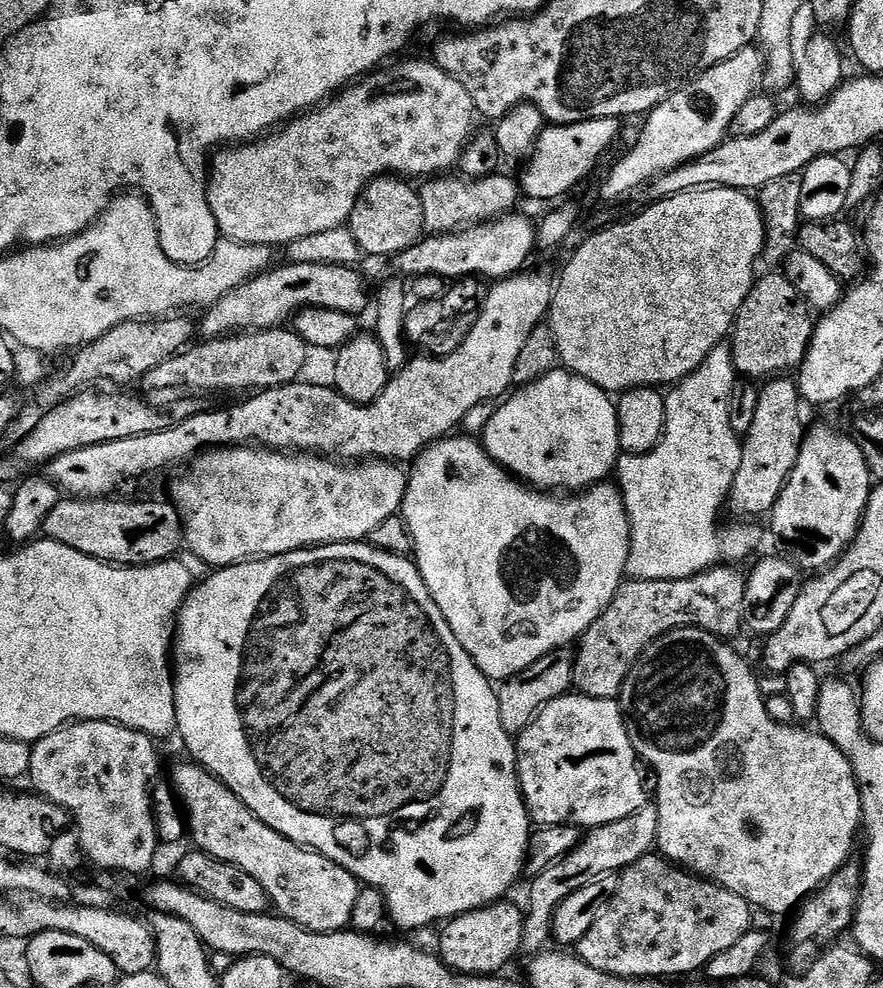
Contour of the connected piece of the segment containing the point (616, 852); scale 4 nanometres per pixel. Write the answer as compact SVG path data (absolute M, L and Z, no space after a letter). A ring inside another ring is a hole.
M652 802L642 806L642 810L630 814L630 818L622 818L618 822L610 822L585 831L578 847L535 873L536 877L528 888L528 905L525 903L522 908L523 943L537 944L535 947L540 950L547 949L548 940L553 939L552 919L556 907L567 896L574 894L574 890L586 886L592 880L599 880L602 876L623 873L624 869L629 868L638 858L649 855L657 847L659 835L660 810Z

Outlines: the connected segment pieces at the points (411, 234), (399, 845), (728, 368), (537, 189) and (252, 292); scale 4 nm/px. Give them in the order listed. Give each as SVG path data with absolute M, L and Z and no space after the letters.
M394 174L377 176L363 190L354 210L348 229L363 253L374 256L399 255L425 235L425 214L419 191L407 179Z
M351 540L351 541L350 541L350 542L346 542L346 543L345 543L345 544L320 544L320 545L318 545L318 547L317 547L317 548L299 548L299 549L298 549L298 550L294 550L294 551L293 551L293 552L287 552L287 553L286 553L286 554L278 554L278 555L277 555L277 556L261 556L261 557L260 557L260 559L259 559L259 560L245 560L245 561L244 561L244 563L242 563L242 564L229 564L229 565L228 565L228 567L226 567L226 568L216 568L216 569L215 569L215 571L213 571L213 573L214 573L214 574L213 574L213 576L208 576L208 577L206 577L206 578L205 578L205 580L204 580L204 581L202 581L202 582L201 582L201 584L200 584L200 581L199 581L199 583L197 583L197 584L196 584L196 585L195 585L195 587L193 587L193 589L192 589L192 591L191 591L191 592L189 592L189 594L188 594L188 597L187 597L187 598L185 598L185 599L184 599L184 604L183 604L183 605L182 605L182 606L181 606L181 607L180 607L180 615L179 615L179 617L178 617L178 619L177 619L177 622L176 622L176 634L175 634L175 637L174 637L174 660L175 660L175 664L174 664L174 683L175 683L175 686L176 686L176 732L177 732L177 733L180 733L180 735L181 735L181 736L182 736L182 738L184 738L184 739L185 739L185 746L186 746L186 748L187 748L187 751L188 751L188 752L189 752L189 753L191 753L191 755L192 755L192 754L194 754L194 755L196 755L196 756L193 756L193 757L194 757L194 760L195 760L195 763L197 763L197 764L199 764L199 765L200 765L200 767L201 767L201 768L206 768L206 769L208 769L208 771L209 771L209 772L211 772L211 773L212 773L212 775L213 775L213 776L215 776L215 777L216 777L216 779L218 779L218 780L220 780L220 781L222 781L222 782L223 782L223 783L224 783L224 784L225 784L225 786L226 786L226 787L228 787L228 789L230 789L230 790L231 790L231 791L232 791L232 793L233 793L233 794L235 794L235 795L236 795L236 797L237 797L237 798L238 798L238 799L239 799L239 800L241 800L241 801L242 801L242 803L244 803L244 804L245 804L245 806L246 806L246 807L248 807L248 809L250 809L250 810L251 810L251 811L252 811L252 812L253 812L253 814L255 814L255 815L256 815L256 817L258 817L258 818L259 818L259 820L260 820L260 821L261 821L261 822L262 822L262 823L263 823L263 824L268 824L268 825L269 825L269 826L270 826L270 827L271 827L271 828L272 828L272 829L274 829L274 830L275 830L275 831L276 831L276 832L281 832L281 833L282 833L282 835L283 835L283 836L284 836L284 837L285 837L285 838L286 838L286 839L288 839L288 840L294 840L294 841L296 841L296 843L297 843L297 844L303 844L303 845L305 845L305 846L307 846L307 847L309 847L309 848L311 848L311 849L313 849L313 850L315 850L315 851L317 851L317 852L319 852L319 853L320 853L320 855L321 855L321 856L324 856L324 857L326 857L326 859L327 859L327 860L332 860L332 861L334 861L334 863L336 863L336 864L341 864L341 866L342 866L342 867L344 867L344 868L345 868L345 869L346 869L346 870L347 870L347 872L348 872L348 873L350 873L350 874L351 874L351 875L352 875L352 876L355 876L355 877L356 877L356 879L357 879L357 880L359 880L359 881L361 881L361 882L363 882L363 883L364 883L364 884L365 884L365 885L368 885L368 886L371 886L371 887L373 887L373 888L376 888L376 889L378 889L378 891L379 891L379 892L382 892L382 893L384 893L384 898L385 898L385 901L386 901L386 908L387 908L387 911L388 911L388 912L389 912L389 913L390 913L390 920L393 920L393 922L394 922L394 923L396 923L396 924L397 924L397 926L398 926L398 927L400 927L400 928L424 928L424 927L426 927L426 926L427 926L427 924L432 924L432 923L434 923L434 922L435 922L435 920L440 920L440 921L439 921L439 922L447 922L447 921L449 921L449 920L451 920L451 919L452 919L452 917L453 917L453 916L459 916L459 915L460 915L460 913L462 913L462 912L468 912L468 911L472 911L472 910L473 910L473 909L475 909L475 908L476 908L476 907L484 907L484 906L485 906L485 905L487 905L487 904L489 904L489 903L495 903L495 902L500 902L500 901L503 901L503 900L504 900L504 899L505 899L505 897L507 897L507 896L504 896L504 895L506 895L506 894L507 894L507 892L508 892L508 891L510 891L510 890L511 890L511 888L512 888L512 887L514 887L514 886L515 886L515 884L516 884L516 879L518 879L518 878L519 878L519 876L520 876L520 871L522 871L522 870L523 870L523 868L524 868L524 864L525 864L525 868L526 868L526 857L527 857L527 856L528 856L528 855L529 855L529 852L530 852L530 841L531 841L531 839L532 839L532 833L533 833L533 831L534 831L534 821L533 821L533 819L532 819L532 817L531 817L531 815L530 815L530 813L529 813L529 810L528 810L528 803L527 803L527 802L526 802L526 801L525 801L525 800L524 800L524 792L523 792L523 791L522 791L522 789L521 789L521 788L520 788L520 765L519 765L519 763L518 763L518 744L517 744L517 741L516 741L516 740L515 740L515 739L513 739L513 737L512 737L512 736L511 736L511 735L510 735L510 734L509 734L509 733L508 733L508 731L507 731L507 730L506 730L506 729L504 729L504 727L503 727L503 726L502 726L502 718L501 718L501 717L500 717L500 697L499 697L499 695L498 695L498 692L497 692L497 689L496 689L496 688L495 688L495 687L494 687L494 684L493 684L493 681L491 681L491 680L489 680L489 679L488 679L488 677L487 677L487 676L485 676L485 674L484 674L484 671L482 671L482 670L481 670L481 668L479 668L479 666L478 666L478 665L476 665L476 664L475 664L475 662L473 662L473 660L472 660L472 659L471 659L471 658L470 658L470 654L469 654L469 653L468 653L468 652L466 652L466 651L465 651L465 650L464 650L464 647L462 647L462 646L461 646L461 645L460 645L460 643L459 643L459 642L458 642L458 638L457 638L457 637L456 637L456 635L455 635L455 634L454 634L454 630L450 630L450 626L449 626L449 625L448 625L448 623L447 623L447 622L446 622L446 618L445 618L445 617L444 617L444 615L443 615L443 614L442 614L442 610L438 610L438 606L437 606L437 605L436 605L436 603L435 603L435 602L434 602L434 598L433 598L433 597L432 597L432 595L431 595L431 594L430 594L430 590L429 590L429 589L428 589L428 587L427 587L427 586L426 586L426 582L425 582L425 581L424 581L424 579L423 579L423 578L422 578L422 574L421 574L421 573L420 573L420 570L419 570L419 568L417 568L417 567L416 567L416 565L415 565L415 563L413 563L413 561L412 561L412 560L411 560L411 559L409 559L409 557L408 557L408 556L407 556L407 555L404 555L404 554L401 554L401 553L399 553L399 552L387 552L387 551L386 551L386 550L382 550L382 549L381 549L381 548L376 548L376 547L374 547L374 545L373 545L373 544L370 544L370 543L367 543L367 542L361 542L361 541L359 541L359 540Z
M719 344L686 379L667 393L664 434L649 452L621 455L615 469L620 475L618 487L628 511L628 565L626 572L634 580L681 580L706 572L721 562L740 562L760 540L755 523L740 522L720 528L720 507L726 504L742 458L742 440L730 426L732 408L728 399L737 391L738 373L732 357L732 345Z
M594 118L593 120L583 120L582 122L578 122L577 124L554 124L548 127L545 127L543 134L538 138L538 142L536 143L535 148L532 149L532 155L527 157L526 163L528 164L524 168L524 180L522 179L522 186L525 191L528 190L532 194L533 198L536 200L556 200L559 201L561 198L559 196L564 196L567 194L571 188L576 188L579 186L580 182L587 178L588 175L591 174L592 171L596 168L596 163L599 162L600 159L603 158L604 155L607 154L608 151L612 148L612 143L615 142L616 139L620 136L620 124L621 121L617 118Z
M284 262L281 268L277 266L269 267L267 270L251 276L249 280L244 280L236 288L231 288L218 302L207 305L203 313L204 321L199 321L198 332L201 337L215 338L217 336L227 336L238 332L249 330L259 330L261 328L279 328L285 323L284 320L293 315L301 308L325 308L326 310L338 310L339 312L351 312L360 314L364 307L369 307L370 292L364 289L364 280L355 271L355 267L347 264L311 264L302 262L295 264Z

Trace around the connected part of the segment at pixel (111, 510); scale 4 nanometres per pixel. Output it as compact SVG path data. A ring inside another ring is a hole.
M61 498L46 514L42 532L49 540L57 540L108 564L135 566L138 564L157 564L173 559L182 548L184 530L179 512L170 502L160 500L116 500L120 498Z

